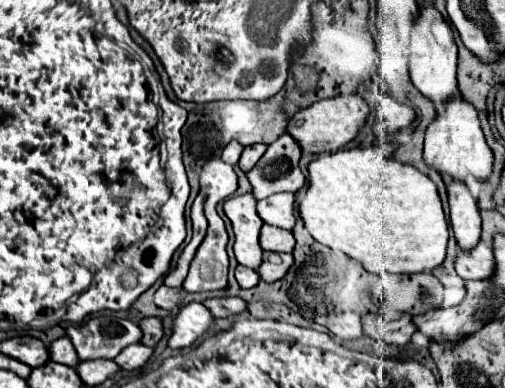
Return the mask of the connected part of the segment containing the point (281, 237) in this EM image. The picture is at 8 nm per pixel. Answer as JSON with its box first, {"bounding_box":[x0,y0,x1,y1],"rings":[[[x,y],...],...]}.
{"bounding_box":[260,224,294,252],"rings":[[[264,224],[260,230],[260,248],[270,252],[292,252],[294,250],[294,236],[288,230],[280,230],[276,226]]]}

